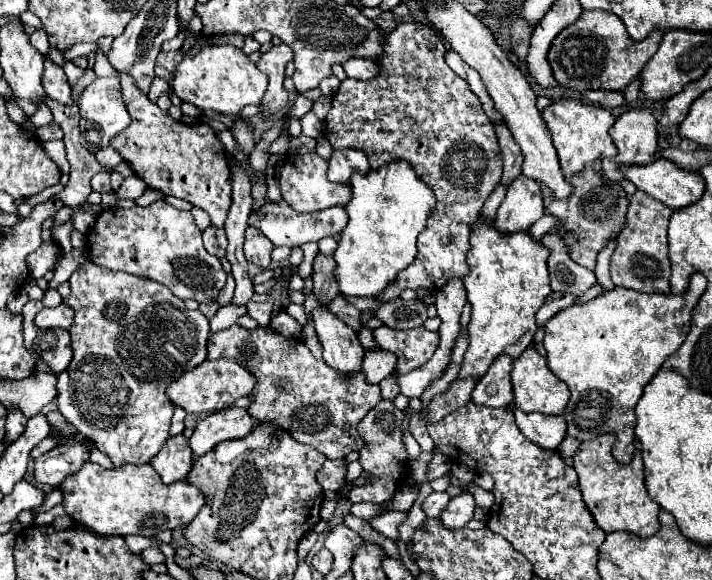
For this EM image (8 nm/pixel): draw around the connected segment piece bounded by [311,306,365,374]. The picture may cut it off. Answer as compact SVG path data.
M319 306L311 312L317 338L323 346L323 360L345 374L359 372L365 350L357 340L357 334L339 320L333 312Z

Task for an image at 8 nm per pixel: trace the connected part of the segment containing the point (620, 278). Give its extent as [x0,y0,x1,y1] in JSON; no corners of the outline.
[611,192,673,292]

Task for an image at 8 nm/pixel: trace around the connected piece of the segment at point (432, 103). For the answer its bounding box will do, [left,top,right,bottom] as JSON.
[325,22,503,302]

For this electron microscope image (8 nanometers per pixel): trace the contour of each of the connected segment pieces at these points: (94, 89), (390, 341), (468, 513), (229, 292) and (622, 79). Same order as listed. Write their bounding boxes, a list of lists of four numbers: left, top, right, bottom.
[[77,78,129,152],[373,326,439,374],[441,492,475,528],[217,274,235,307],[549,10,661,92]]

